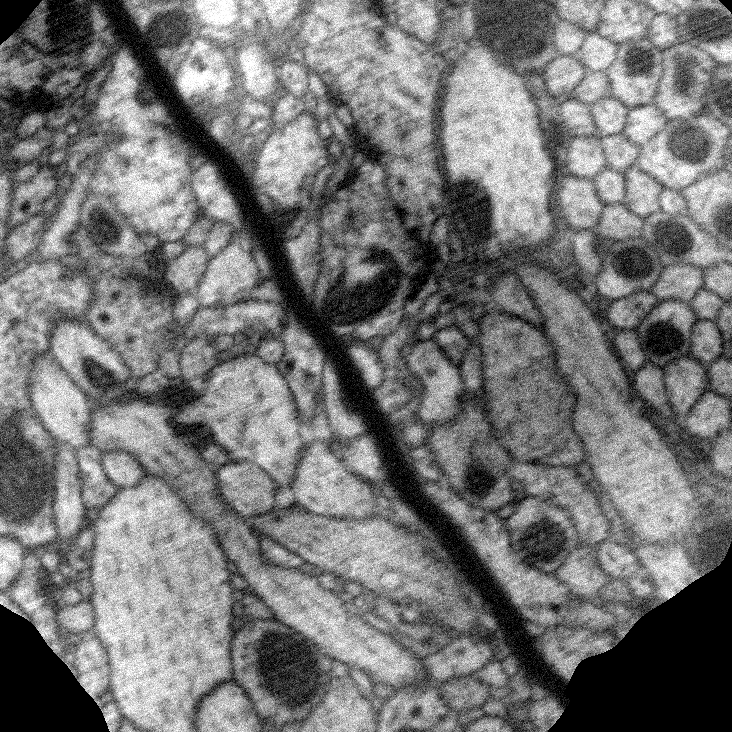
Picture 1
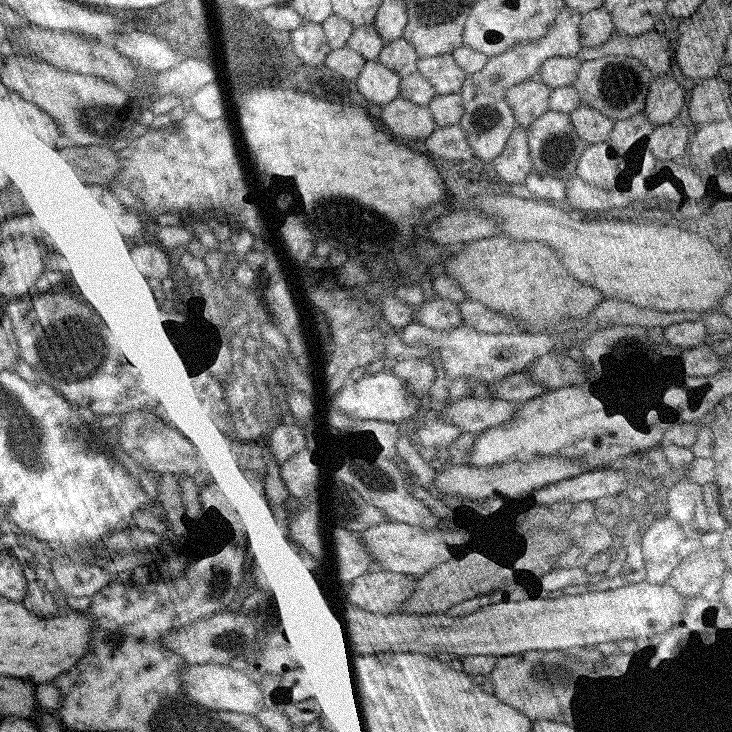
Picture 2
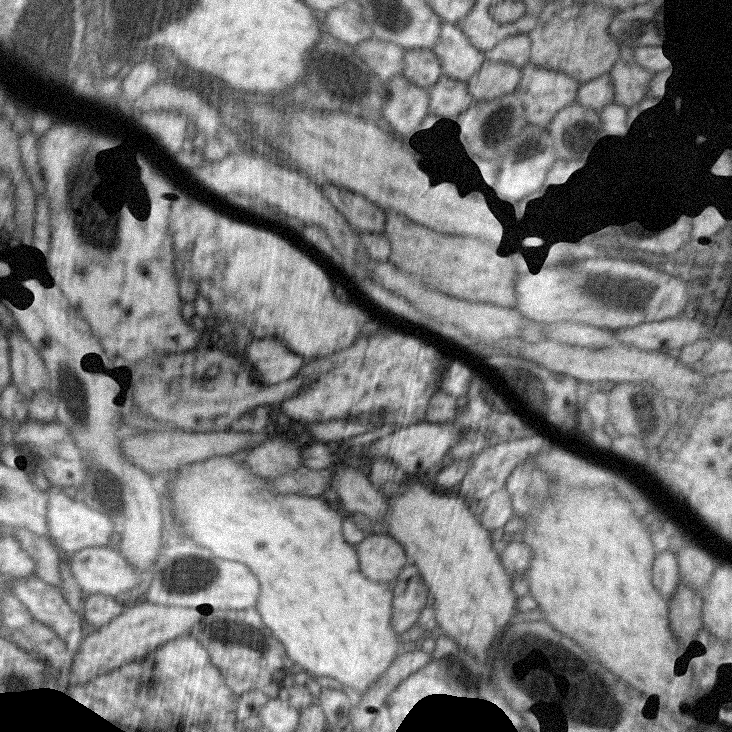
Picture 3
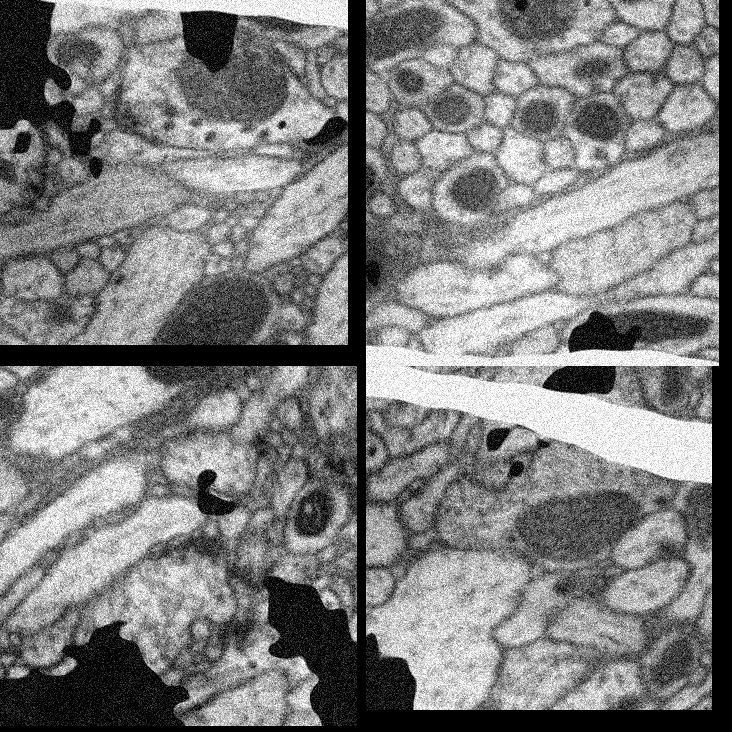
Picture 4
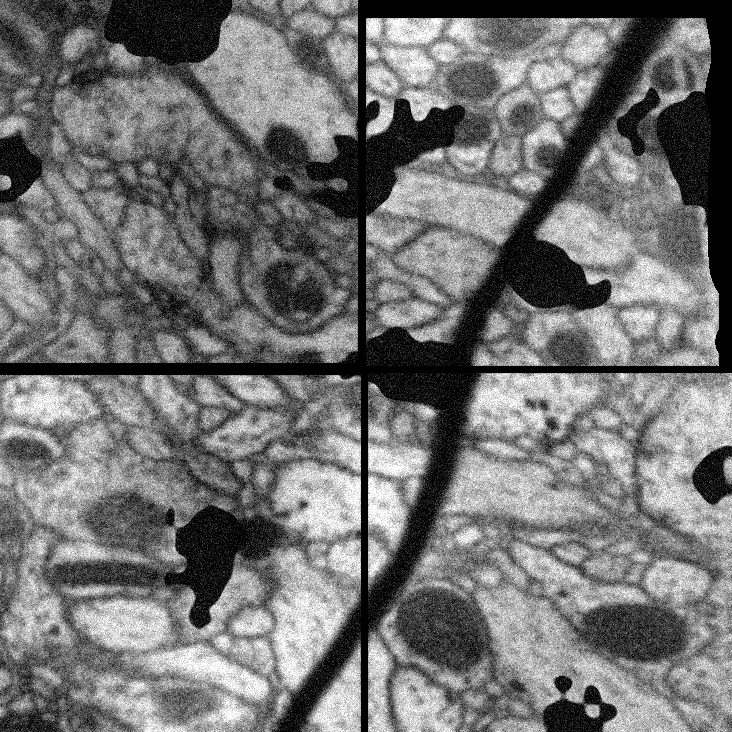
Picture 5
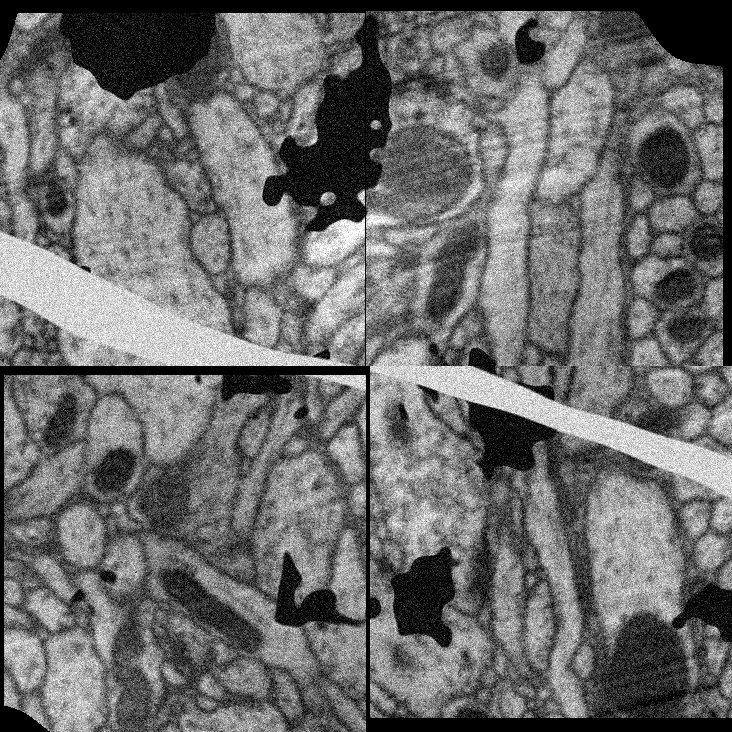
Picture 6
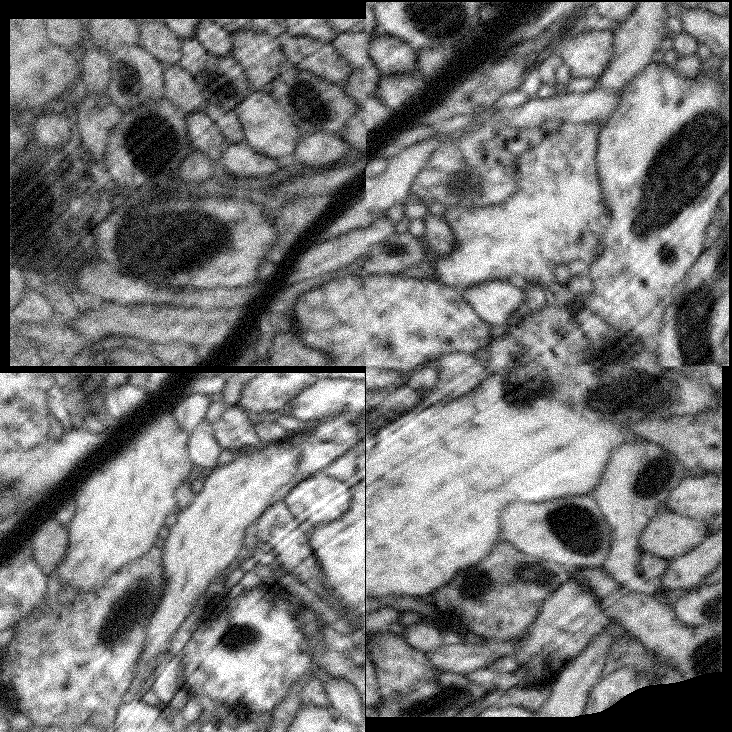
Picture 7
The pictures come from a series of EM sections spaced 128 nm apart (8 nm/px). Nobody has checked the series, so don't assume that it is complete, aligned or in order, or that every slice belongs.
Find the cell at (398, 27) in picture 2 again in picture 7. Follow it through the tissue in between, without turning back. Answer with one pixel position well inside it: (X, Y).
(364, 51)

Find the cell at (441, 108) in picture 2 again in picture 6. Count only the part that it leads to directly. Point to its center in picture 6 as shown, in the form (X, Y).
(679, 333)

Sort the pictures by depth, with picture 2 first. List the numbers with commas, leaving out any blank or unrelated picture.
2, 1, 5, 4, 6, 3, 7

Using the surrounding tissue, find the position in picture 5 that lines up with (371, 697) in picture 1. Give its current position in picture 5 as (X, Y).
(525, 602)

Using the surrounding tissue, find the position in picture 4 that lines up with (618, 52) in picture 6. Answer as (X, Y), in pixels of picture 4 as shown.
(400, 267)

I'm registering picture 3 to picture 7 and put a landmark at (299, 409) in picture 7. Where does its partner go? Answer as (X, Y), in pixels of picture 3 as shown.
(419, 460)

